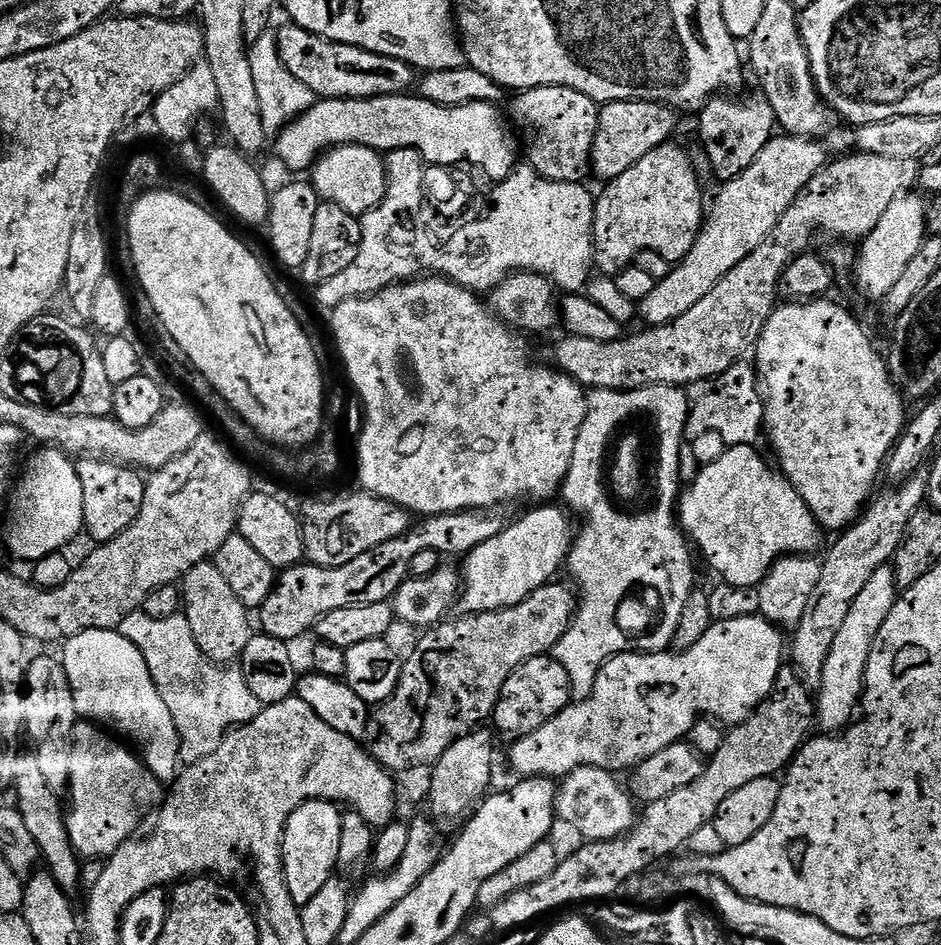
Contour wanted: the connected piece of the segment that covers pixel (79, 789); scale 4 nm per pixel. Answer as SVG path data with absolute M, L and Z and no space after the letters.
M99 731L89 734L80 765L77 763L73 767L70 777L72 808L70 804L66 812L68 833L77 853L84 858L111 858L123 844L137 835L135 832L139 830L140 823L161 807L166 796L156 775L127 743L107 731Z

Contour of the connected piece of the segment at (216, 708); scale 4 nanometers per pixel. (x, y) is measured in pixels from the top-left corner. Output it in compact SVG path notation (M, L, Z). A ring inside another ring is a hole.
M141 610L125 618L118 630L138 646L158 686L158 694L162 694L162 702L166 702L174 718L183 747L187 751L189 748L193 757L214 754L233 728L243 728L258 718L262 706L250 686L246 686L243 671L228 672L232 670L207 660L194 640L190 622L182 614L174 618L150 618Z

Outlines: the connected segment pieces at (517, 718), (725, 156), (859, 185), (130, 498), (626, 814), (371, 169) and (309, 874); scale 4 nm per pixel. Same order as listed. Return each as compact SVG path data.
M555 655L535 656L526 661L506 682L502 688L500 700L496 704L494 713L495 731L509 736L509 741L521 740L523 736L534 734L546 722L550 722L555 716L573 703L572 683L570 674L556 660Z
M732 94L713 96L712 101L698 113L700 144L717 181L738 178L738 174L742 174L742 170L746 170L774 138L778 128L774 110L770 110L770 102L763 94L755 95L740 96L737 100Z
M857 151L856 156L844 156L841 160L833 159L825 164L824 169L800 191L799 198L792 203L790 210L778 218L778 226L766 234L766 242L754 250L754 254L746 254L702 302L697 302L692 309L686 310L682 318L674 318L669 324L657 324L645 327L645 332L637 336L625 335L614 342L593 342L590 338L578 338L565 335L564 340L556 344L555 367L574 378L585 389L605 388L615 392L629 392L635 388L646 388L650 384L670 384L673 386L689 386L703 380L715 380L723 372L731 369L736 363L743 361L755 349L760 340L762 330L770 318L770 314L778 307L776 295L781 295L784 271L799 256L805 255L812 244L812 239L819 232L825 232L840 242L860 242L878 226L878 218L890 210L890 202L899 196L911 193L917 187L920 178L920 165L916 160L899 160L898 158L882 158L878 154Z
M84 458L76 464L76 473L82 482L84 528L96 542L118 538L138 518L142 510L145 477L137 469L117 464L107 458Z
M579 768L563 777L556 798L556 813L585 841L618 840L632 831L638 819L638 808L629 789L619 784L613 773L601 768Z
M341 144L338 148L330 148L316 161L310 172L310 182L316 188L321 201L342 206L342 210L353 214L371 214L379 208L388 192L388 165L385 157L379 151L365 145Z
M311 800L290 814L284 831L284 873L290 898L303 905L337 875L342 842L342 812L333 801Z

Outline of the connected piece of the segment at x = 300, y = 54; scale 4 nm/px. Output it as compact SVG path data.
M288 22L284 29L276 32L279 54L286 70L298 78L305 86L310 86L310 90L317 98L323 99L370 99L374 96L396 95L403 96L413 87L414 68L406 61L398 58L388 57L386 54L374 53L368 49L359 48L356 45L337 44L326 37L319 36L318 33L311 33L302 26Z

